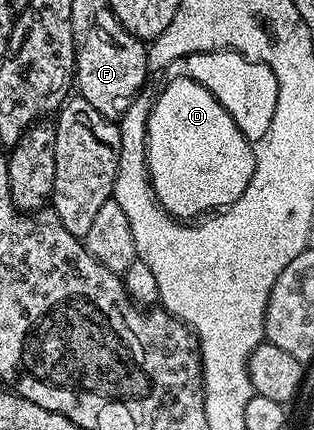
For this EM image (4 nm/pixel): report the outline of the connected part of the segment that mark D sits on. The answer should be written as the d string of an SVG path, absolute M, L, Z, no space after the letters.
M180 74L179 77L173 79L152 103L150 118L147 120L147 162L148 172L151 178L151 187L155 192L155 199L159 201L159 204L162 205L164 210L170 213L171 216L185 222L202 217L204 214L230 207L231 204L245 192L246 186L249 186L249 182L252 181L253 170L256 169L256 156L252 141L249 141L243 132L239 130L232 116L221 106L213 94L186 74Z

